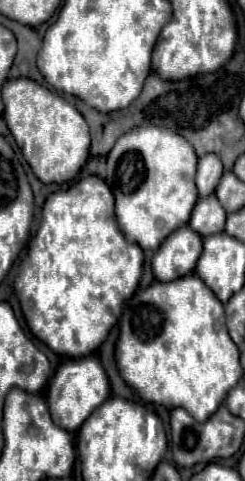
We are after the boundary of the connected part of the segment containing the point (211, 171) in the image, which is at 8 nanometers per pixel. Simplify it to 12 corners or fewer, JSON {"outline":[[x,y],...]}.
{"outline":[[218,155],[198,159],[196,185],[200,197],[212,195],[222,177]]}

